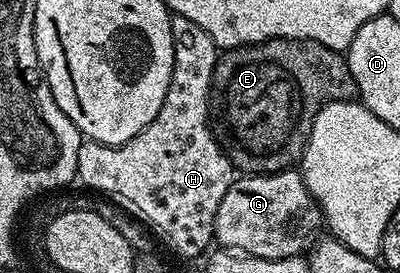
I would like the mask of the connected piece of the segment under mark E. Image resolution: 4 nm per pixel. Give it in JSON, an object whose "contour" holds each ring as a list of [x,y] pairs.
{"contour":[[[266,40],[260,44],[246,44],[244,48],[226,49],[216,59],[215,73],[211,79],[211,102],[209,105],[209,123],[212,132],[215,133],[215,140],[224,154],[231,159],[232,166],[243,174],[266,174],[268,172],[282,172],[300,163],[303,151],[307,145],[307,139],[311,133],[313,122],[317,114],[326,104],[332,104],[338,100],[354,101],[359,96],[359,88],[355,84],[354,76],[350,73],[350,66],[347,64],[347,57],[344,53],[334,52],[329,46],[312,40]]]}

